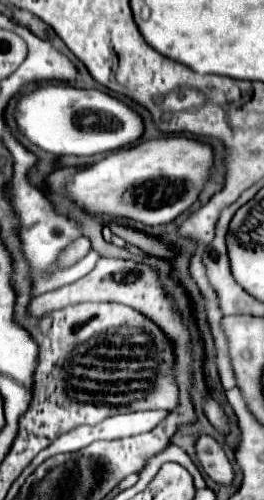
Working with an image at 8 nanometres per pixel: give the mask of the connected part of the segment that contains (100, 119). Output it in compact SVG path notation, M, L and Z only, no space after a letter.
M39 84L17 102L17 128L37 148L55 156L91 156L133 144L143 134L143 122L129 106L99 90L81 90L67 84Z

